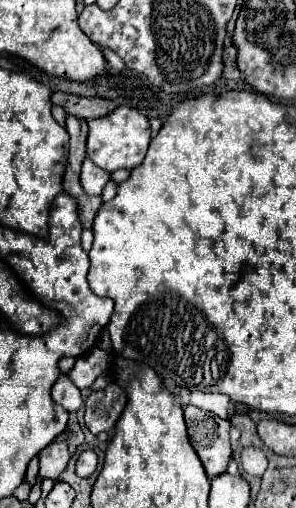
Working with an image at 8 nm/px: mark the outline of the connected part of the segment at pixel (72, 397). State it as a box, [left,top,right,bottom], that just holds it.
[51,374,83,412]

